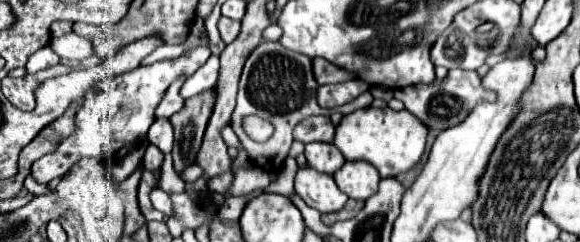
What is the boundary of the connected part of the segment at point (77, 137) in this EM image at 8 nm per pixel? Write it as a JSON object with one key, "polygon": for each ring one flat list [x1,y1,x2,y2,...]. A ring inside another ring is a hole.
{"polygon":[[192,44,192,52,188,56,180,56,176,60,162,60,152,66,138,66,120,76,110,76,90,88,84,94,84,100,76,112,76,130,60,142,56,152,42,156,32,164,32,178,38,184,48,184,54,178,64,176,78,160,82,158,100,158,100,160,122,160,128,154,128,148,134,144,136,136,146,134,154,122,154,110,162,100,162,92,180,76,192,76,200,66,206,64,211,56,208,45]]}

